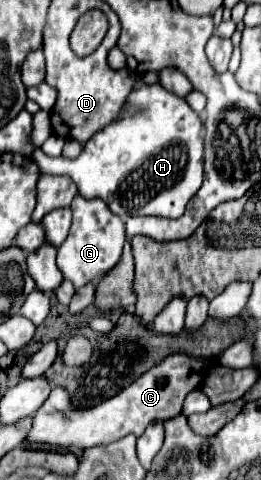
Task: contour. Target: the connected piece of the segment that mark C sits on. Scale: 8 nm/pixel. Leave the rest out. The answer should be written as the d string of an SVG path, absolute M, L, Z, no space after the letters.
M169 355L159 365L143 373L127 389L123 389L119 395L87 411L71 411L71 401L67 399L67 391L59 391L59 387L55 387L47 397L47 401L43 403L43 407L39 407L39 411L33 415L33 425L25 441L51 445L65 453L67 451L81 453L89 447L109 445L113 441L119 441L129 433L141 435L153 419L171 419L179 415L187 393L191 393L201 385L201 379L207 369L209 363L205 359L191 359L189 355Z

